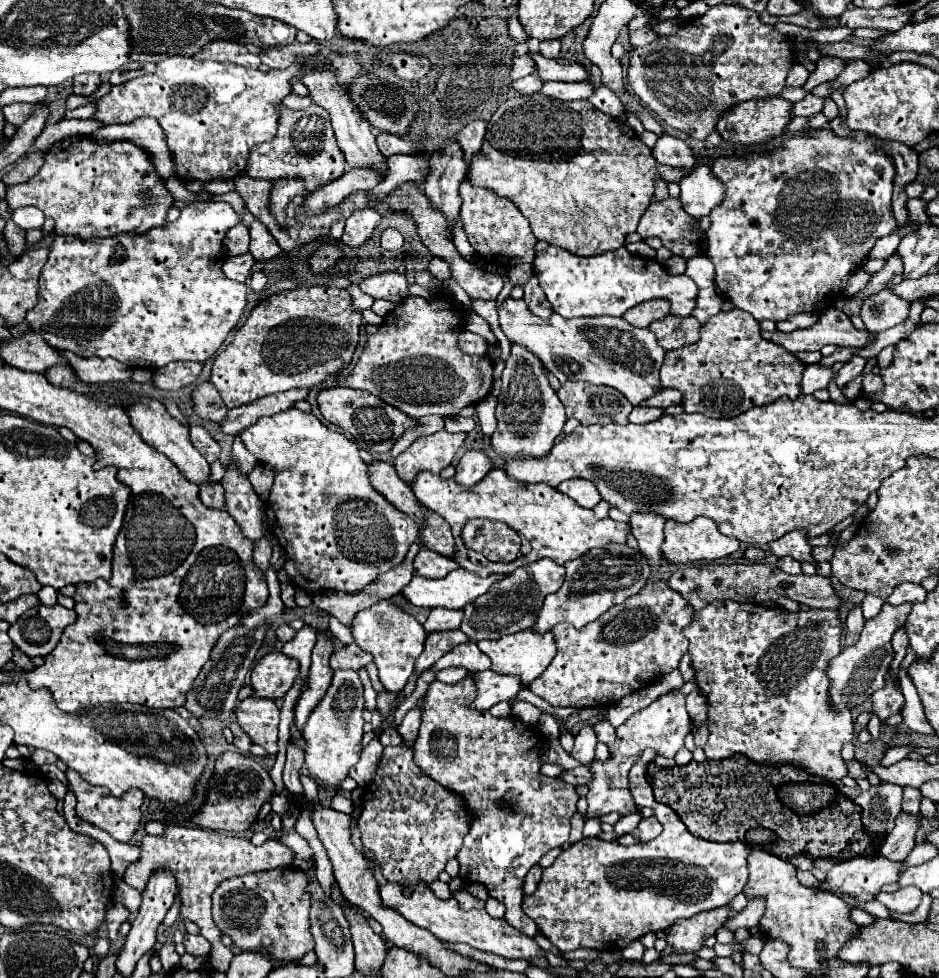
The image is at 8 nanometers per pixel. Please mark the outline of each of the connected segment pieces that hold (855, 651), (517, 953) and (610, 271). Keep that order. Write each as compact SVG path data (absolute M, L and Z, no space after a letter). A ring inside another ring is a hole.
M904 603L898 607L884 605L882 611L874 619L864 623L864 629L862 629L858 643L854 647L844 647L844 651L830 661L830 667L828 667L828 675L832 679L830 695L838 707L846 705L852 709L852 707L860 705L862 701L870 699L870 695L884 685L884 675L886 675L890 661L894 657L892 643L890 643L892 633L906 623L910 607L912 607L910 603Z
M386 883L380 887L380 897L386 907L396 909L402 917L406 917L410 923L430 931L440 941L450 943L466 943L478 951L494 953L504 959L536 959L544 957L544 949L538 947L538 943L530 937L524 937L524 933L510 927L504 919L492 919L486 911L464 911L460 909L456 899L442 901L434 897L434 893L428 889L428 885L420 883L410 895L402 893L402 887L398 883Z
M548 247L534 257L534 275L550 301L552 309L562 317L598 317L612 315L622 317L628 309L652 301L670 301L672 317L690 317L696 307L698 287L686 275L668 273L656 259L644 259L626 251L626 247L596 255L596 257L576 257L560 247Z

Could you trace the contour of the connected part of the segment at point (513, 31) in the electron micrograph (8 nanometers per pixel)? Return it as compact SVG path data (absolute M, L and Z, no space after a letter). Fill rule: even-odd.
M512 7L512 13L510 13L512 17L510 17L510 21L508 21L508 29L510 29L510 35L518 41L518 43L524 43L528 37L526 37L526 33L524 33L524 29L522 29L522 25L518 23L518 19L516 19L516 11L514 11L514 7Z

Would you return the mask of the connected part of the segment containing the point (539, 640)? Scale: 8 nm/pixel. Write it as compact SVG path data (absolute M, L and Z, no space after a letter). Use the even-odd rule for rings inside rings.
M518 631L514 635L498 637L496 641L478 641L478 647L482 653L486 653L490 657L494 673L516 675L516 677L520 677L520 681L524 681L524 685L530 685L536 677L540 677L556 655L556 645L554 645L552 633L536 635L532 631Z

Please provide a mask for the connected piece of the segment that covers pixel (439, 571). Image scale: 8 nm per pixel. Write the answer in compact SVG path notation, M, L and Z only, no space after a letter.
M424 547L418 551L418 555L414 559L414 575L430 577L430 579L440 579L440 577L448 575L456 567L458 567L458 563L454 559L442 557L440 553L428 551Z

